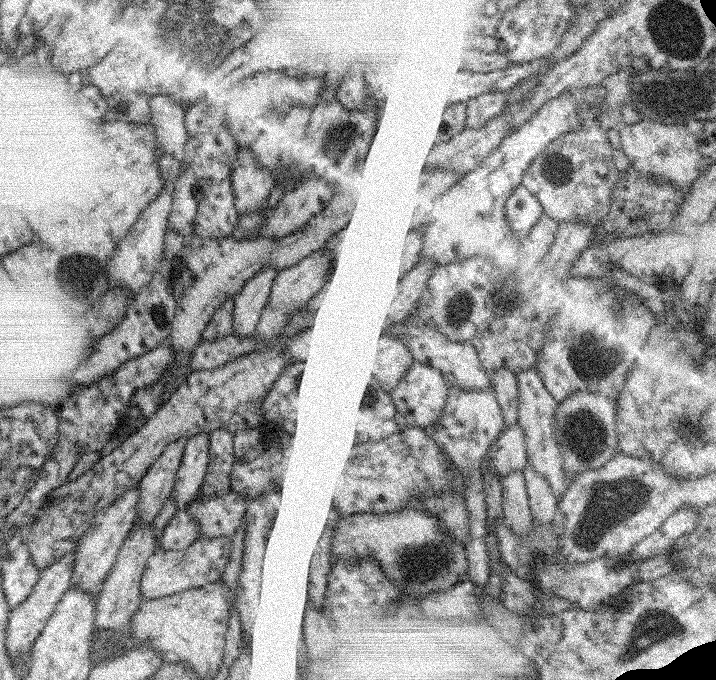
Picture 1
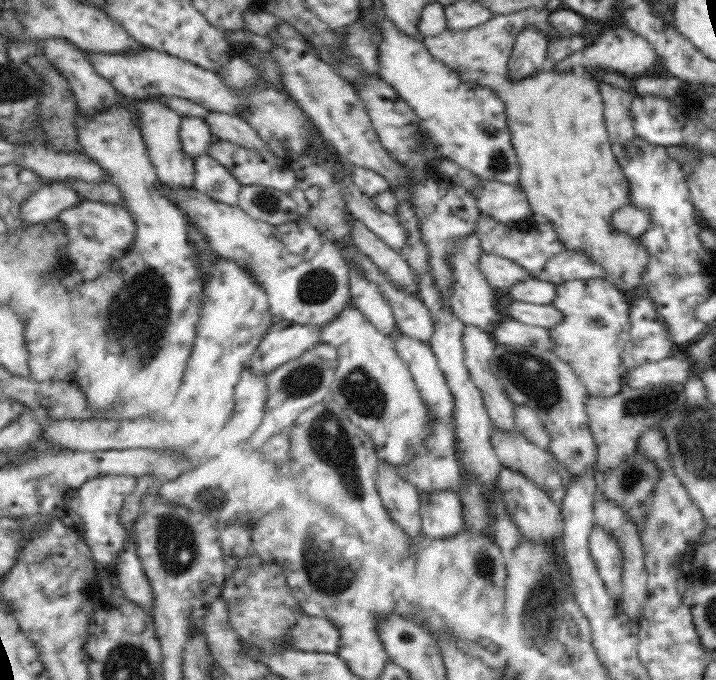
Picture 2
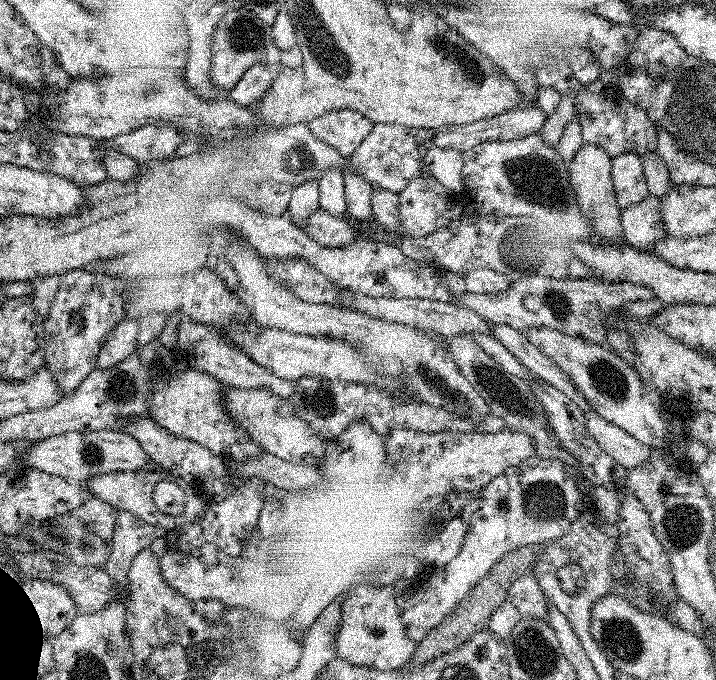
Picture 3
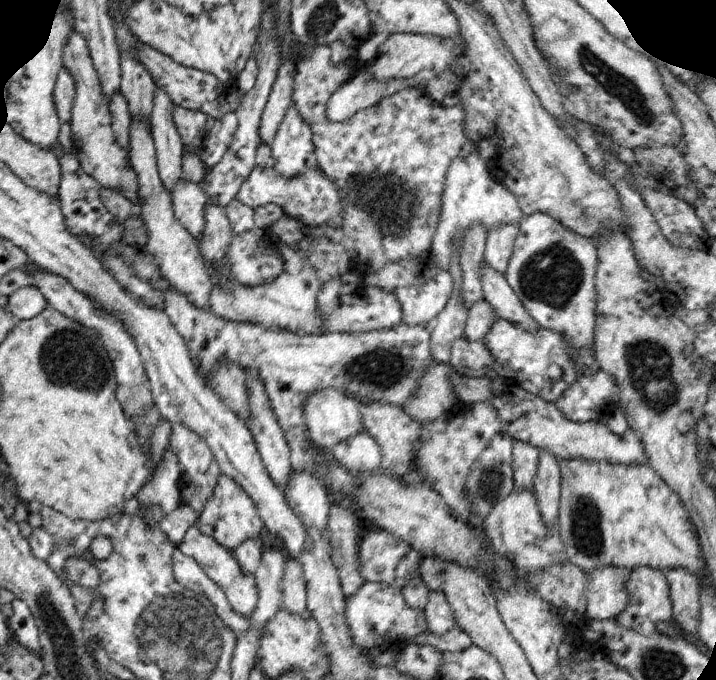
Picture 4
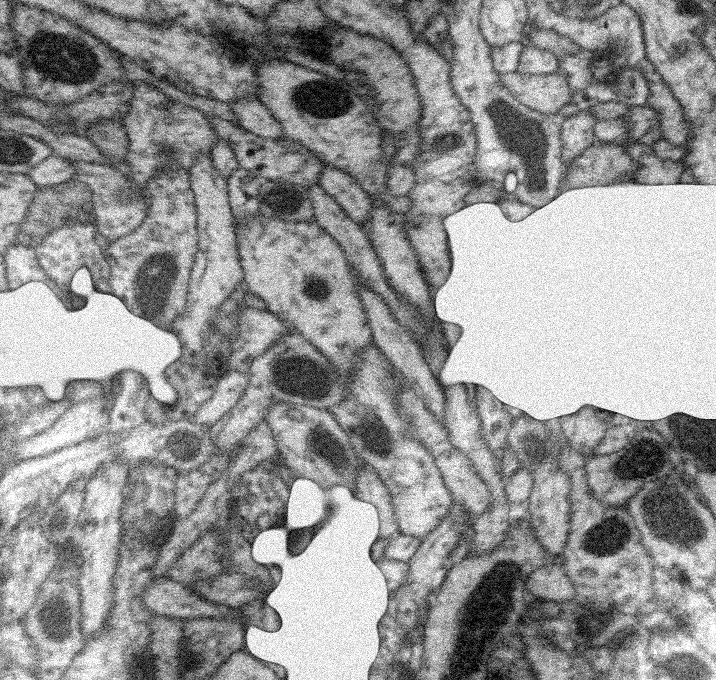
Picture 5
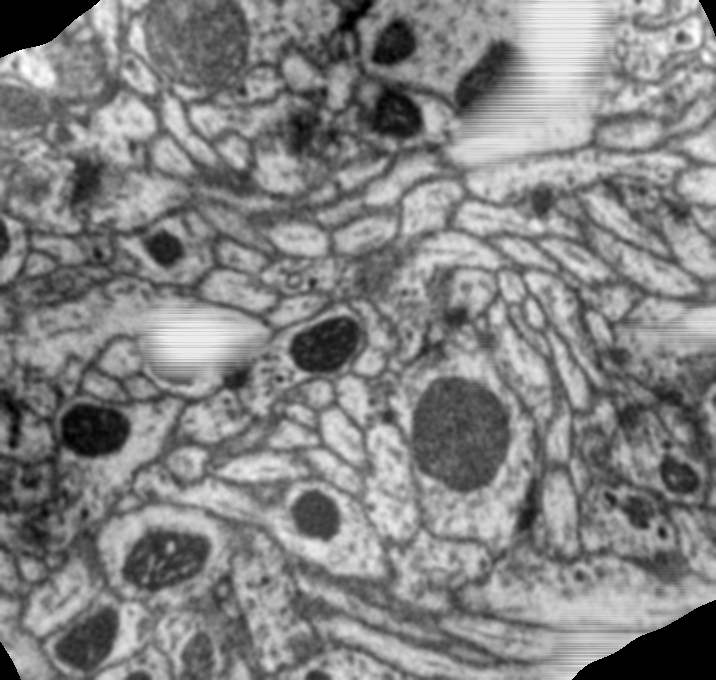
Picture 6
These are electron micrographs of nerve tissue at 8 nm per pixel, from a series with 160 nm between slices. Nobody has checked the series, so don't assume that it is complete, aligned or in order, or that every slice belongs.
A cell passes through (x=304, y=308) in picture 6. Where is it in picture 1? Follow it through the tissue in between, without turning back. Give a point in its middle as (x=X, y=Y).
(x=293, y=287)

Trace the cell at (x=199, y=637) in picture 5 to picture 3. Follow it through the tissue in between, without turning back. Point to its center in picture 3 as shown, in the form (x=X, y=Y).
(x=97, y=514)

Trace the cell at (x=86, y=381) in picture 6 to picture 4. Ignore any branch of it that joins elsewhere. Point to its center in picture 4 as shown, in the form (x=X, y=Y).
(x=547, y=486)

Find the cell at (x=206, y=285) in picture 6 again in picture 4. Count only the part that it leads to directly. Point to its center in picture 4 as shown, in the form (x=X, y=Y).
(x=359, y=453)

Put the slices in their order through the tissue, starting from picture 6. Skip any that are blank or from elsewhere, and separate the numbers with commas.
6, 4, 1, 2, 5, 3

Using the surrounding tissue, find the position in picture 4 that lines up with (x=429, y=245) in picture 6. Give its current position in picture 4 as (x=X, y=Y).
(x=244, y=329)

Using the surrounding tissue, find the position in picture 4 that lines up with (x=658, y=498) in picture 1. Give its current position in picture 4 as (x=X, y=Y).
(x=641, y=230)

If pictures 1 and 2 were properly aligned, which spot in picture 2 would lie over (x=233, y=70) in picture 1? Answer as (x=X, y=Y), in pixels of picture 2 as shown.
(x=632, y=304)

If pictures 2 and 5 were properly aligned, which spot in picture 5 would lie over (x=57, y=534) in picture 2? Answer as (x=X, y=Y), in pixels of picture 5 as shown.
(x=39, y=458)

